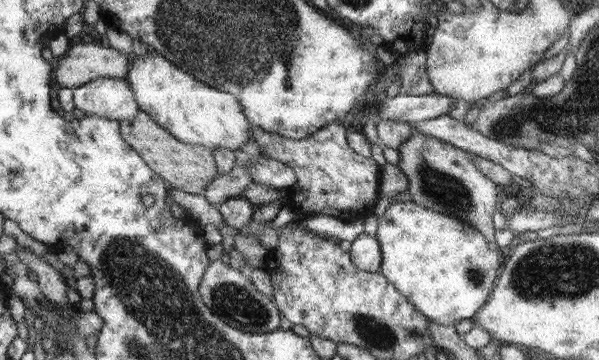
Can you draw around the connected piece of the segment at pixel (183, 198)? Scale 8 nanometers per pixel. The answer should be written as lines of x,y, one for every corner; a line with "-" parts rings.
174,188
168,190
168,195
171,195
174,201
176,201
179,206
182,206
185,211
190,213
201,226
214,225
219,230
226,226
216,205
211,205
204,196
186,193
185,191

